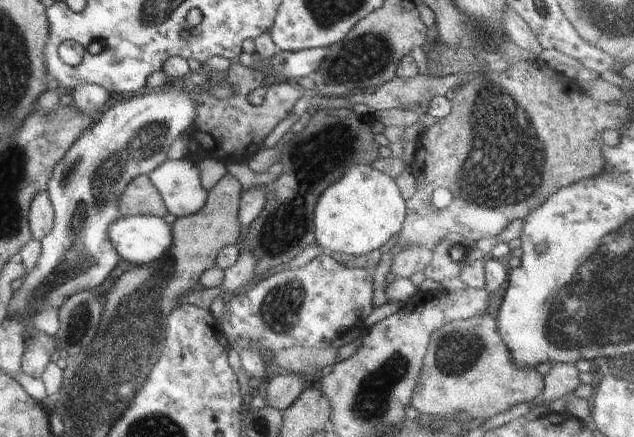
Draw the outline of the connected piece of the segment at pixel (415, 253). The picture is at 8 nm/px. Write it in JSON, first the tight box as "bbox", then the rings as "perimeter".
{"bbox":[390,246,433,279],"perimeter":[[[409,246],[403,248],[393,258],[390,271],[397,278],[409,279],[415,273],[423,271],[432,262],[433,249],[427,246]]]}

